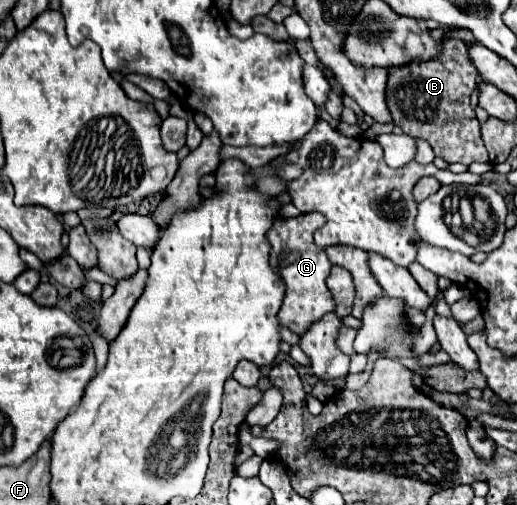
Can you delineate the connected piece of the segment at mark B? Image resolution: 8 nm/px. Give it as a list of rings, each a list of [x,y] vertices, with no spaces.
[[[444,38],[440,52],[434,60],[418,60],[404,64],[402,68],[388,70],[386,104],[396,126],[412,138],[424,138],[436,152],[436,156],[450,162],[488,162],[480,126],[470,106],[470,96],[476,88],[478,72],[472,66],[466,44],[458,38]]]

